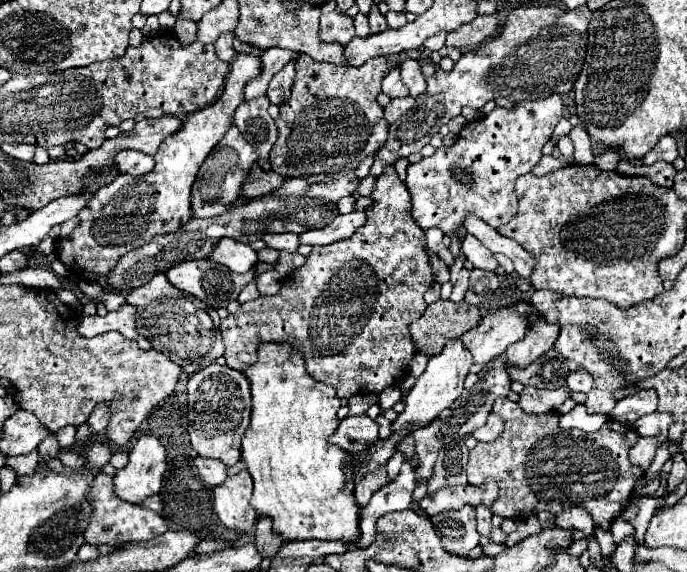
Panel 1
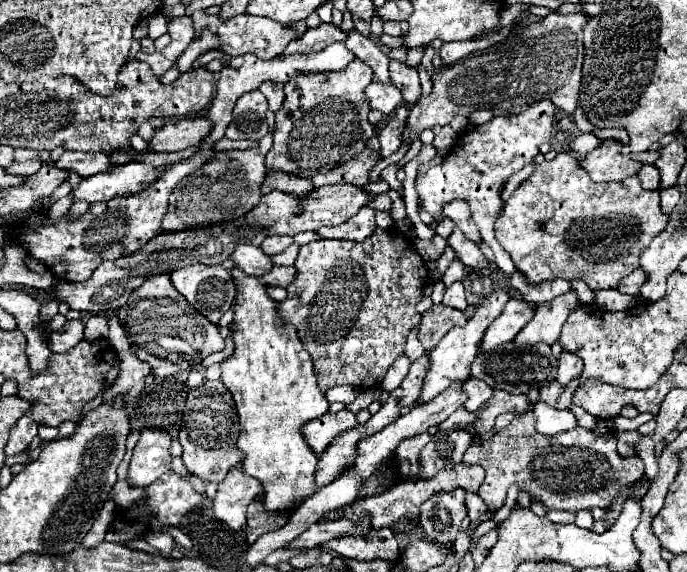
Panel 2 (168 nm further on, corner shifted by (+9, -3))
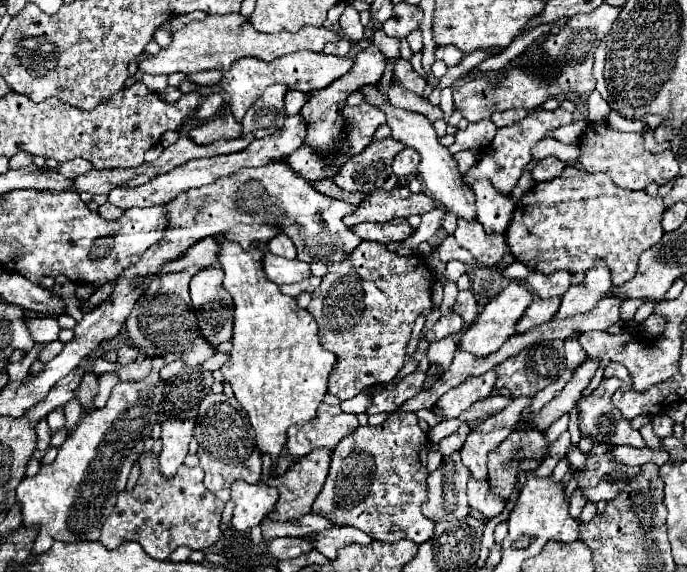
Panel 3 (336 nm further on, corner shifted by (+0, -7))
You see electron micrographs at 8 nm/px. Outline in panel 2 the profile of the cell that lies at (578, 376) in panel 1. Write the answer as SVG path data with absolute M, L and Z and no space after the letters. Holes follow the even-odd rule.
M562 352L558 358L558 374L556 380L566 386L568 382L572 382L578 374L582 372L582 360L580 356L572 354L572 352Z

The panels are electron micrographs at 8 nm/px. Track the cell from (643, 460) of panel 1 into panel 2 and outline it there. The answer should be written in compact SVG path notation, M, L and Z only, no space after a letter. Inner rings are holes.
M630 430L630 432L616 432L616 438L618 438L618 450L620 450L620 456L634 456L634 444L642 438L636 430Z

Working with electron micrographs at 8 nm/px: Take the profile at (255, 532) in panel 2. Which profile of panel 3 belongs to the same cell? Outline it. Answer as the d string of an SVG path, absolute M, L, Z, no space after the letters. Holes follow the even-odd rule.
M329 448L313 450L307 456L303 456L301 460L297 460L285 472L285 476L271 476L269 466L263 464L263 476L261 476L261 480L275 482L275 484L269 484L269 486L277 486L279 488L277 506L273 508L273 512L267 514L267 520L271 520L271 522L289 522L289 520L297 520L297 518L309 514L311 506L313 506L313 502L317 498L317 492L323 488L323 482L325 482L327 470L329 470L329 460L331 460L331 450Z

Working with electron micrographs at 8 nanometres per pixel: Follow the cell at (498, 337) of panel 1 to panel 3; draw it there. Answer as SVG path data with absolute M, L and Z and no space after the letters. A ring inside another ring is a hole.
M549 298L549 300L533 300L531 306L525 310L525 314L521 316L521 320L515 326L515 332L525 332L531 330L535 326L541 326L545 322L549 322L553 318L553 314L557 312L561 300L559 298Z

